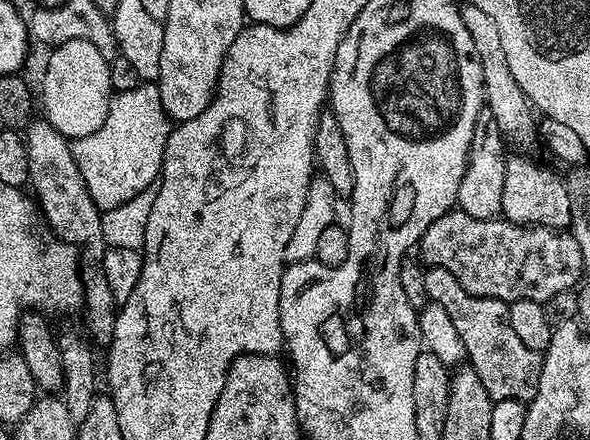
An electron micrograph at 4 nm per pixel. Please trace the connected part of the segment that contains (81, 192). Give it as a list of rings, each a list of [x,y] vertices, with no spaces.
[[[44,119],[32,120],[25,130],[25,140],[31,176],[29,185],[35,188],[42,220],[59,240],[74,245],[84,262],[101,260],[109,249],[101,235],[101,210],[90,197],[89,187],[75,162],[72,142]]]

